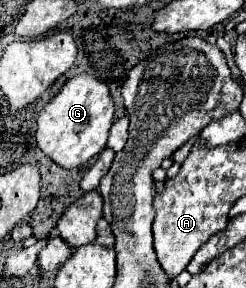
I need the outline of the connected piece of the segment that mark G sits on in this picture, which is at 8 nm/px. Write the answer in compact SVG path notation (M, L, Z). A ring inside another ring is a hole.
M90 74L70 78L38 114L36 142L40 150L62 168L78 168L100 154L114 122L114 100L104 82Z

